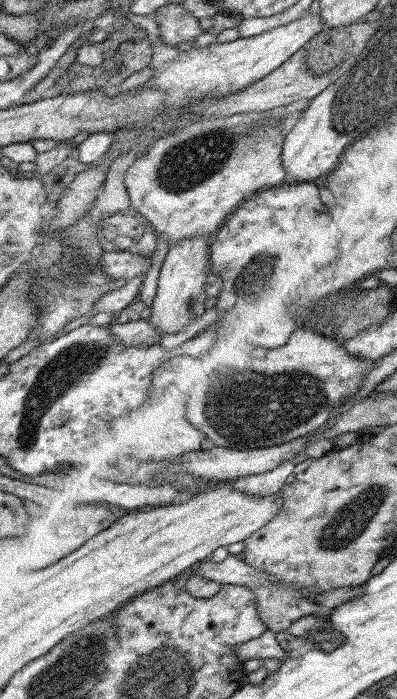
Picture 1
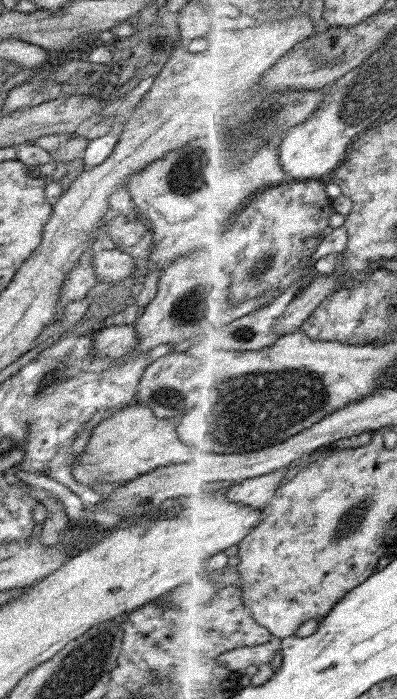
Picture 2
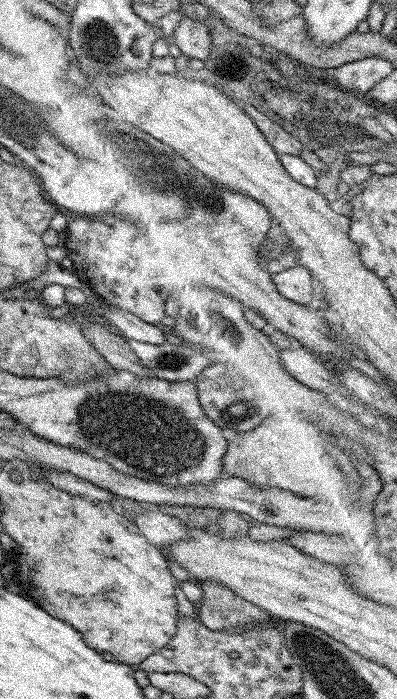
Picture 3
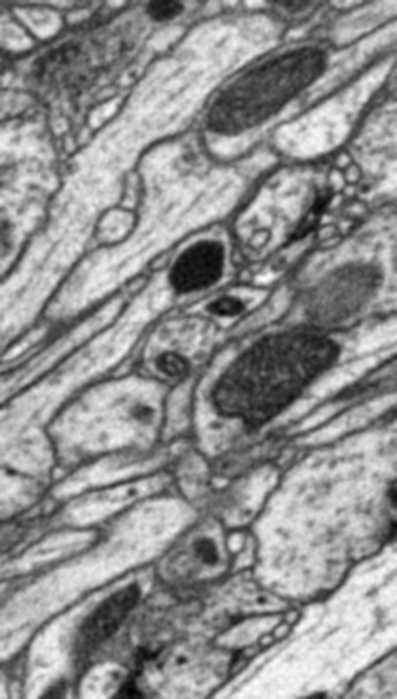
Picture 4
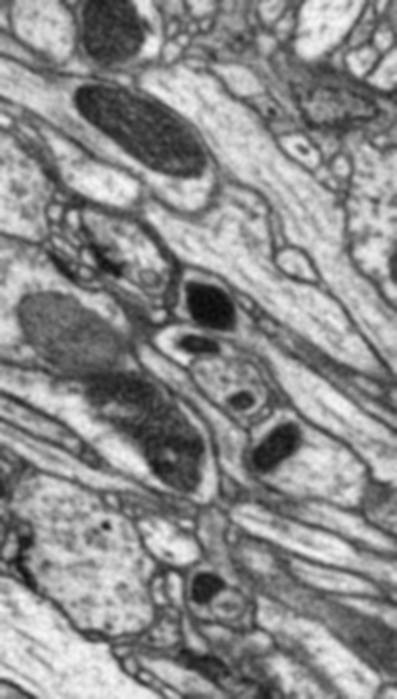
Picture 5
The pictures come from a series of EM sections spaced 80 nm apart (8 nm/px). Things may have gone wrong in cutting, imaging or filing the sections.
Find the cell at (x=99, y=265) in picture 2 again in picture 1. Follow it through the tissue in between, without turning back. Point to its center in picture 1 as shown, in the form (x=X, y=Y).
(x=122, y=265)

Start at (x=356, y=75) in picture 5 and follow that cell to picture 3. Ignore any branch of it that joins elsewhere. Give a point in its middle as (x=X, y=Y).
(x=360, y=77)

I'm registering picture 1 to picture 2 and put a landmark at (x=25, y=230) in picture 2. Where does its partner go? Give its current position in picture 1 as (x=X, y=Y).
(x=19, y=230)

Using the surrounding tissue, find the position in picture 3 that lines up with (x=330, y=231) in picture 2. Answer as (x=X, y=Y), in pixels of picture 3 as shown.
(x=63, y=262)

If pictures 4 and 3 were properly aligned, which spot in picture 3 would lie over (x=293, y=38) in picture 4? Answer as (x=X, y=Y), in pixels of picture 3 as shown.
(x=106, y=111)

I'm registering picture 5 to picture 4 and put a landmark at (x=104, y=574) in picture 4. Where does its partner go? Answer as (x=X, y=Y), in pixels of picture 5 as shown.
(x=308, y=610)

